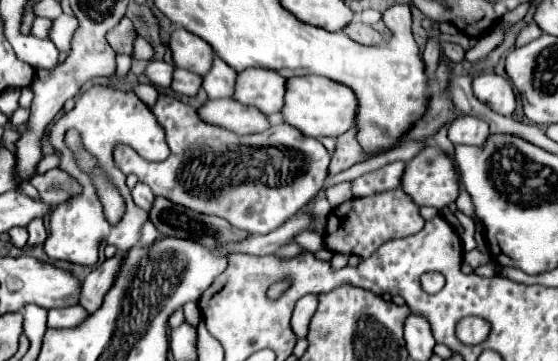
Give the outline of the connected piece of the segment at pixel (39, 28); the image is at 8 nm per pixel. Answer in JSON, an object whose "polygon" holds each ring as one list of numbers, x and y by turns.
{"polygon":[[37,17,33,23,33,29,31,29,31,35,39,37,39,39,49,39,49,31,51,31,51,21]]}

